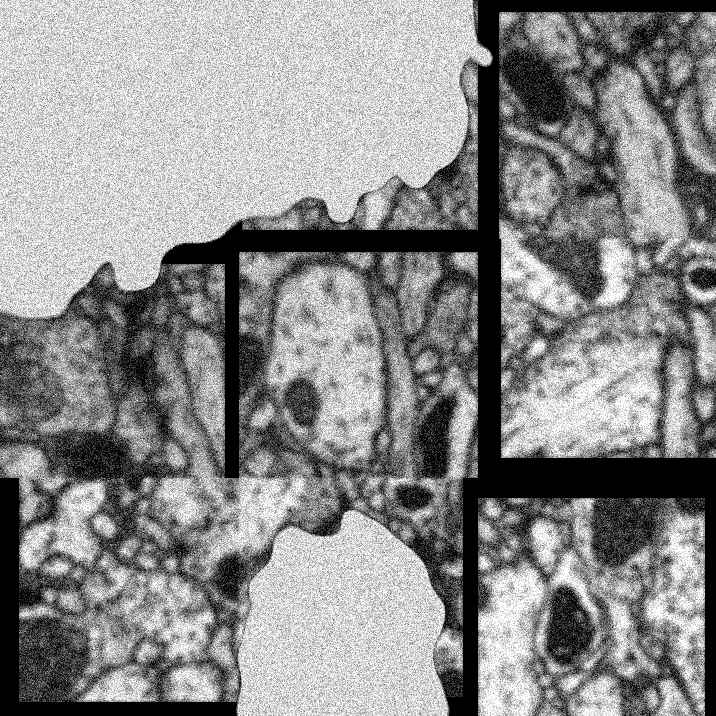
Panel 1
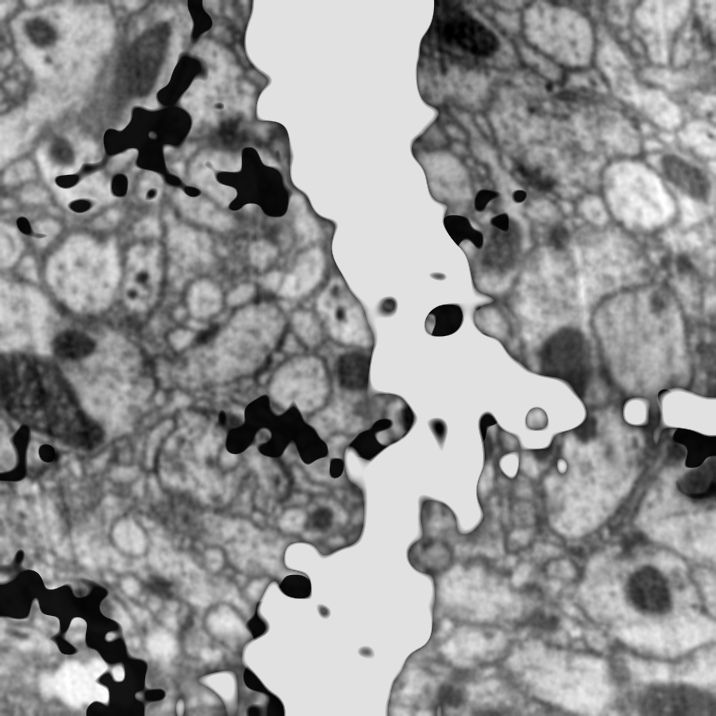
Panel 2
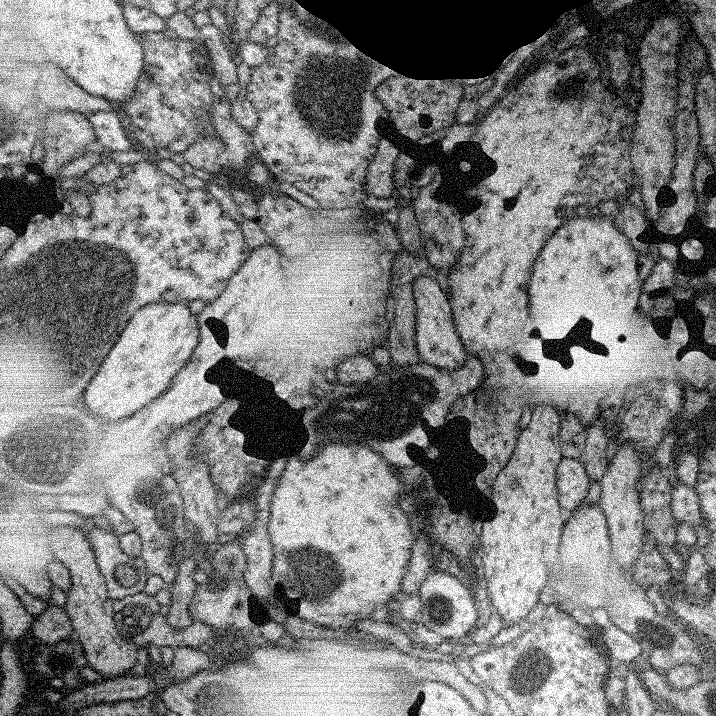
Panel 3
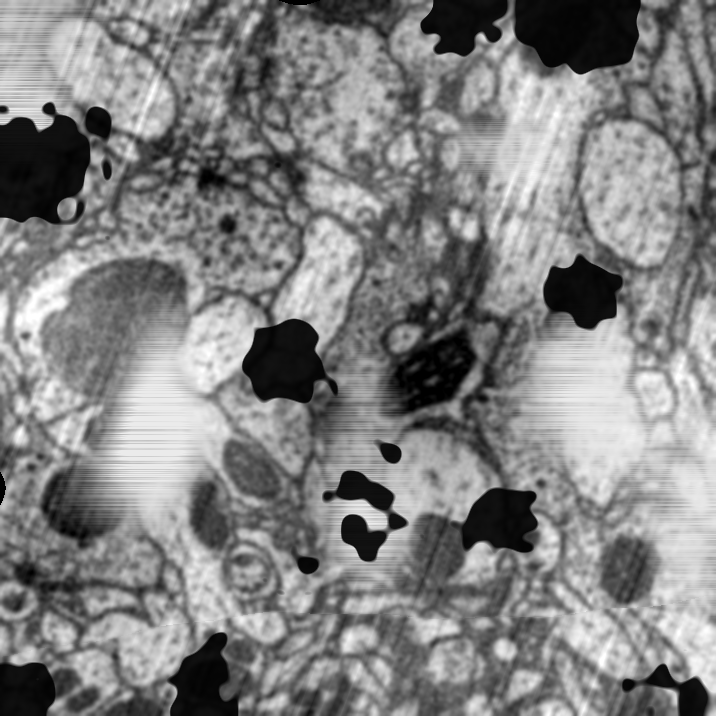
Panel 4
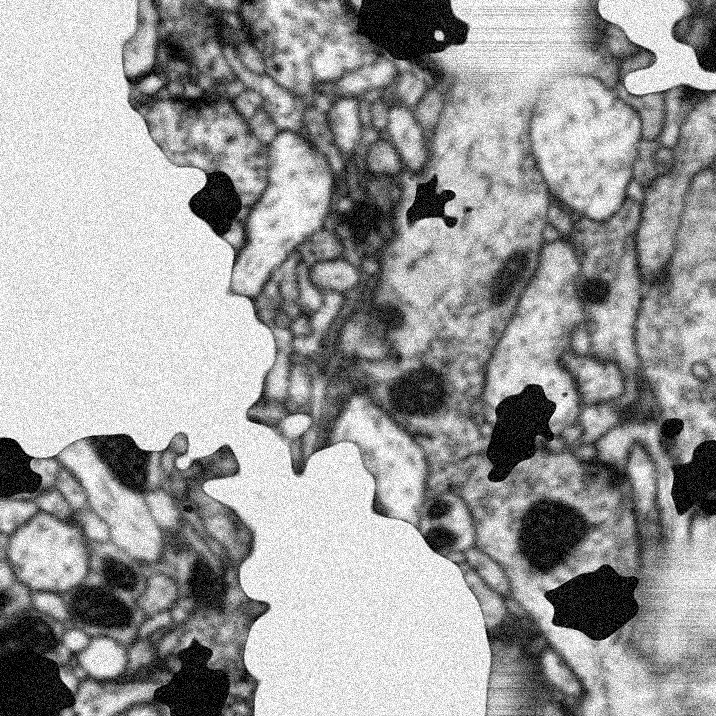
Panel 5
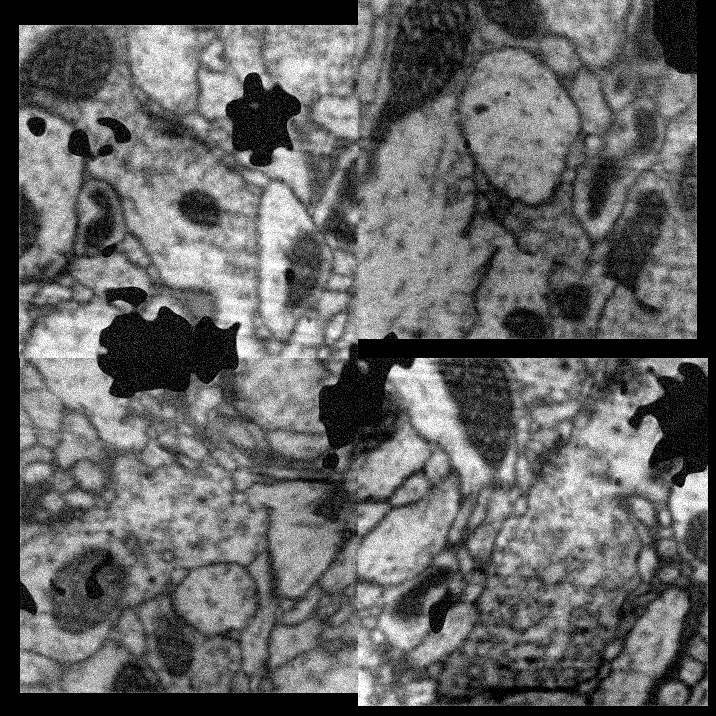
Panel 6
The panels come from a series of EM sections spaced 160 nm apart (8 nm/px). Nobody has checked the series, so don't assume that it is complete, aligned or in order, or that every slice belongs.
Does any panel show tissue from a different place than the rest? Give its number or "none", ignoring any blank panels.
2

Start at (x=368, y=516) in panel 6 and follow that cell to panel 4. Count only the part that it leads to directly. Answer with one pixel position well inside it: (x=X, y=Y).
(x=96, y=598)

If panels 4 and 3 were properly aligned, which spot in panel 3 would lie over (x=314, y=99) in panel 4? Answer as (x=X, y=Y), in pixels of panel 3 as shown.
(x=287, y=124)

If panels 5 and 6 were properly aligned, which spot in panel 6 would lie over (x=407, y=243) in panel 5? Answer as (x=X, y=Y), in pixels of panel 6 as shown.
(x=371, y=258)

